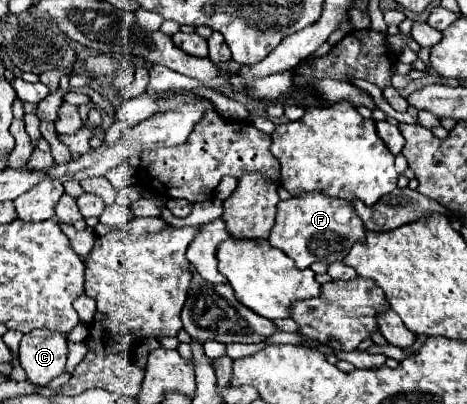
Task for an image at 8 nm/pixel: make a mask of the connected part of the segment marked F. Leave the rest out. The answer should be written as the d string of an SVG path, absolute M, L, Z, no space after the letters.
M304 194L302 198L290 198L278 202L276 222L270 230L270 246L280 248L290 256L298 268L308 268L314 262L342 260L356 240L364 240L362 220L356 216L350 202L340 198L326 198L324 194Z

